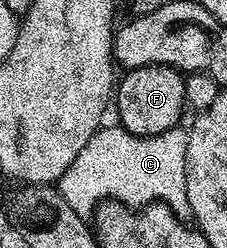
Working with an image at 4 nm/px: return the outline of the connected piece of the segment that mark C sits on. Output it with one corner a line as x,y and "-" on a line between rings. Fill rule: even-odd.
102,126
86,142
82,154
74,158
70,170
62,174
58,191
76,216
88,218
106,200
126,204
135,210
157,202
166,204
177,216
189,215
186,198
186,146
183,127
153,136
135,136
119,126

